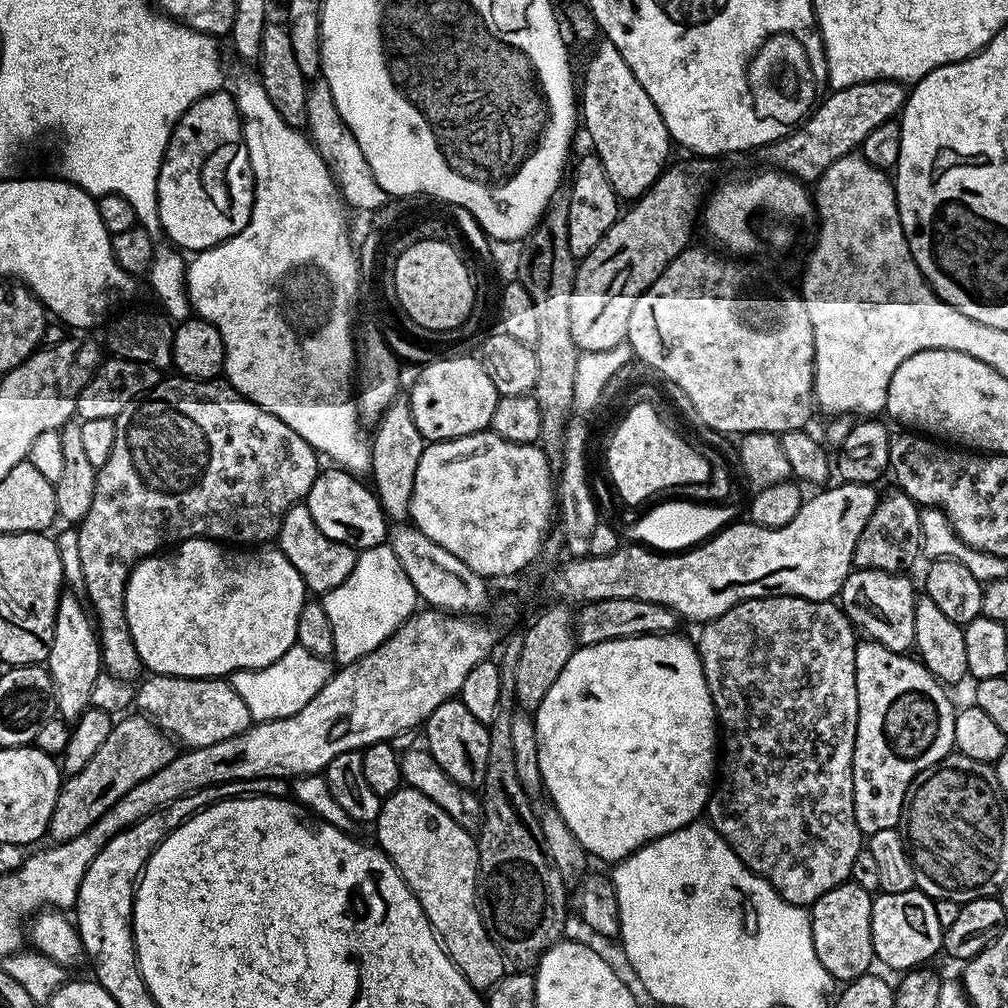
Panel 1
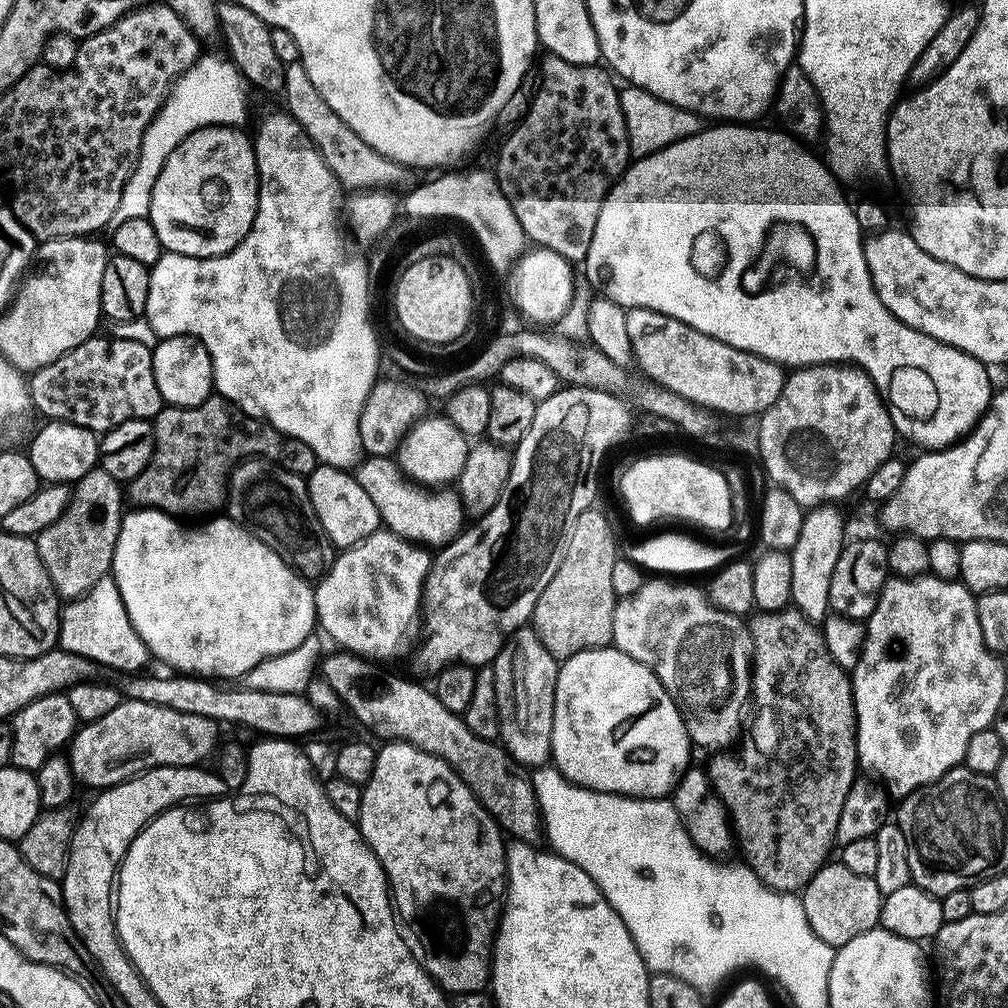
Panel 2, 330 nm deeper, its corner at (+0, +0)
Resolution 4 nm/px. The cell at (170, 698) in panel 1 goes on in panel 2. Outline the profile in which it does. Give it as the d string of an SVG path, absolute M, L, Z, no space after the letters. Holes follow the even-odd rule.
M124 698L118 706L114 706L114 710L110 710L110 714L106 714L106 718L84 724L73 735L70 741L72 773L83 787L85 784L88 788L103 790L113 788L115 784L130 780L142 772L148 772L151 768L200 766L212 751L212 755L217 751L216 728L218 729L217 721L203 717L202 714L182 714L182 710L170 710L166 706Z

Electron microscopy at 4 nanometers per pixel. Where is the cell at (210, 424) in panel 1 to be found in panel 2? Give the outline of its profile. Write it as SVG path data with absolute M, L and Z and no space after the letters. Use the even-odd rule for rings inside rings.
M219 394L208 396L198 406L161 408L152 433L156 441L150 462L127 485L126 496L137 509L156 508L177 518L204 518L219 513L216 511L221 511L228 499L232 469L249 458L263 458L305 478L318 467L314 450L306 442L246 414Z

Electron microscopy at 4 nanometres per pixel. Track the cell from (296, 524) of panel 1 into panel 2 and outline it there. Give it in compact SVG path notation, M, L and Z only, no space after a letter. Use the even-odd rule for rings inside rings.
M249 458L237 464L228 482L226 512L309 582L319 581L336 561L337 549L326 530L322 530L318 514L314 514L307 479L277 464L263 458Z

